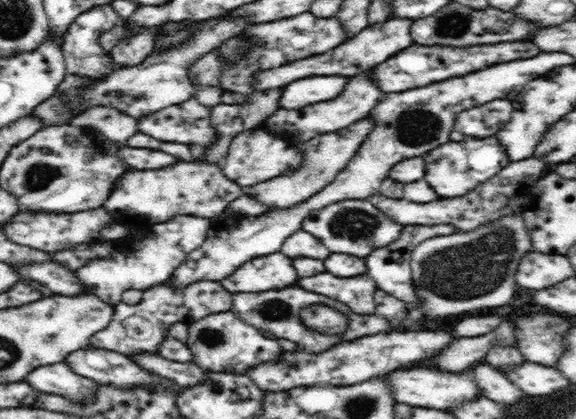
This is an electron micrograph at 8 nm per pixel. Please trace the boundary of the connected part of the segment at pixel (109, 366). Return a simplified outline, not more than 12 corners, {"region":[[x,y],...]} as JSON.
{"region":[[90,345],[68,353],[74,373],[99,385],[168,380],[121,353]]}

